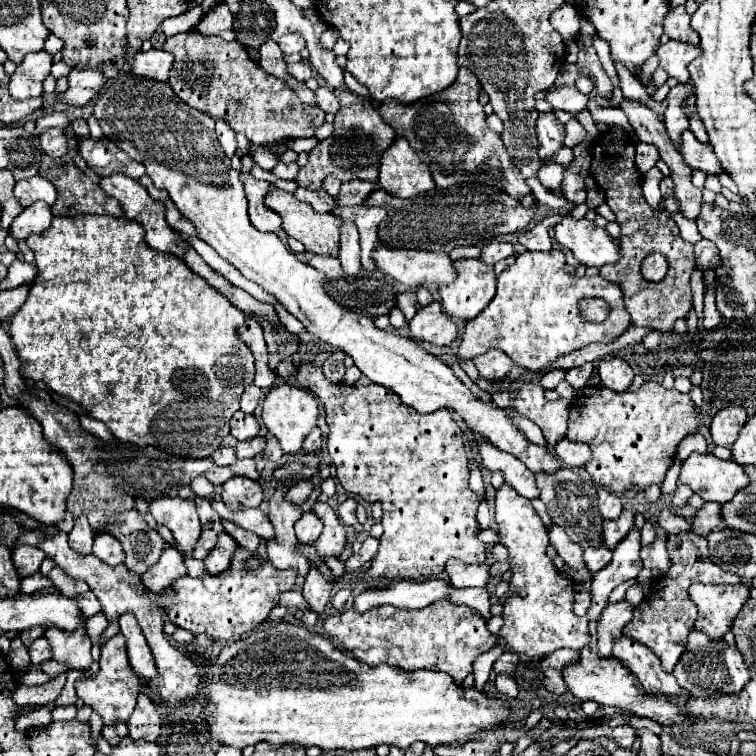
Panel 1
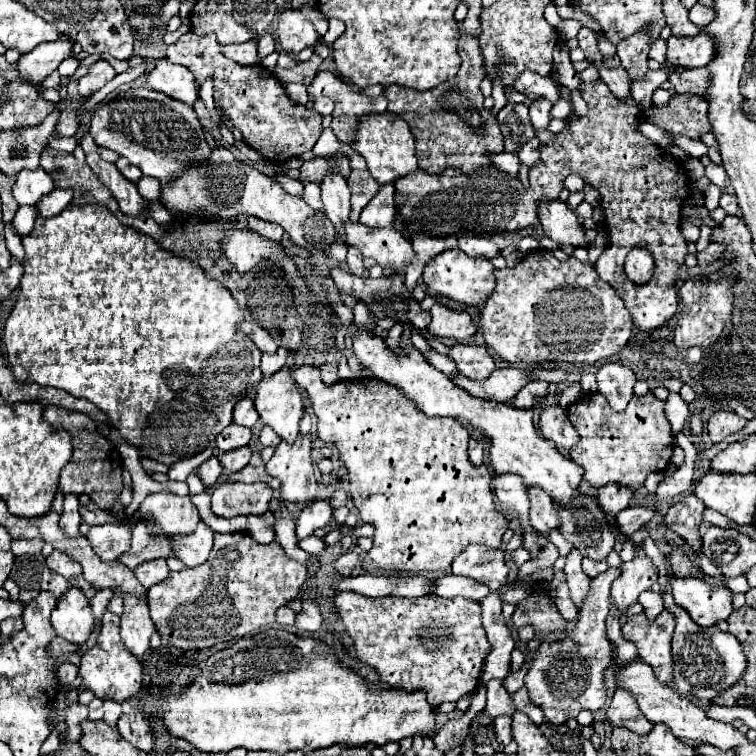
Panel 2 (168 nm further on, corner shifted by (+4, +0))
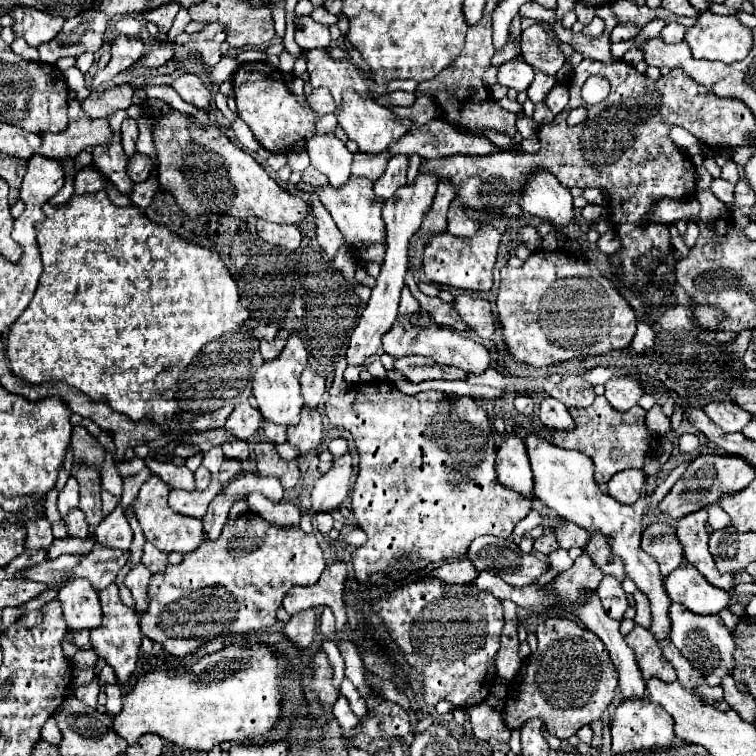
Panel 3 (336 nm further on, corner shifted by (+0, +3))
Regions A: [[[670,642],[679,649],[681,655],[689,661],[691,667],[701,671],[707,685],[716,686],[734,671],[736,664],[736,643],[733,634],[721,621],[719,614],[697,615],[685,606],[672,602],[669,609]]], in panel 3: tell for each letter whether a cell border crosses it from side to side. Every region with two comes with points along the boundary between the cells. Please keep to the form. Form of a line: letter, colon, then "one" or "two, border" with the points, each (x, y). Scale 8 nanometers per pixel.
A: one

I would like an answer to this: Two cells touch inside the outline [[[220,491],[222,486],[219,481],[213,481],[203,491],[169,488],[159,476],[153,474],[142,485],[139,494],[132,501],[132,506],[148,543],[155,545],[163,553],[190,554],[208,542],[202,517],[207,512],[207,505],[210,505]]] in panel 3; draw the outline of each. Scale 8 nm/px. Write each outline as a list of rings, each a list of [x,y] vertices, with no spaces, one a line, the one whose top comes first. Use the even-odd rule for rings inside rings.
[[[153,474],[151,478],[142,485],[141,490],[138,492],[139,494],[134,501],[132,501],[134,514],[141,524],[147,542],[155,545],[159,551],[168,554],[173,552],[190,554],[208,542],[203,520],[175,514],[175,511],[172,511],[168,504],[169,490],[169,485],[163,482],[159,476]]]
[[[213,481],[210,487],[203,491],[170,488],[168,504],[170,509],[175,511],[175,514],[202,519],[207,512],[207,505],[210,505],[220,491],[222,491],[222,486],[219,485],[219,481]]]

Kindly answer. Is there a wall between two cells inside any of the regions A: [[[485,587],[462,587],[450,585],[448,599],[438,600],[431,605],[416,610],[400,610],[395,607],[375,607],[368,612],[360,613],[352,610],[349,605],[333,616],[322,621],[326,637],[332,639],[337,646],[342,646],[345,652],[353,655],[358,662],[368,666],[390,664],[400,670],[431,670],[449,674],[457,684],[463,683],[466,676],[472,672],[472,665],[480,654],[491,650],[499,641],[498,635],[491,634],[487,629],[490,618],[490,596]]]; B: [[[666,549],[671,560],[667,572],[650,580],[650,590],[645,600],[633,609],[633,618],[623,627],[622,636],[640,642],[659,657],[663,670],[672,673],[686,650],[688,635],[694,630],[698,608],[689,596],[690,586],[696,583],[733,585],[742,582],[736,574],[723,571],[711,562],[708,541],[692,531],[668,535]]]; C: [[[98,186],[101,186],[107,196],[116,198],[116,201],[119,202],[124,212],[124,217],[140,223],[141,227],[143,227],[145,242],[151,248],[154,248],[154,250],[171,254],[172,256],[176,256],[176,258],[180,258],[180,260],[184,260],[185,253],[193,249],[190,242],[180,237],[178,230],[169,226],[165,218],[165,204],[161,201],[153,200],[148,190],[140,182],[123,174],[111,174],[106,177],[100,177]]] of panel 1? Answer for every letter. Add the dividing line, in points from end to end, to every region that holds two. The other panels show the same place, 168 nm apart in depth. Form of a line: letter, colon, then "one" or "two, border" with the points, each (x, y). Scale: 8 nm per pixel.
A: two, border (447, 599), (458, 604), (468, 605), (487, 619)
B: one
C: one

